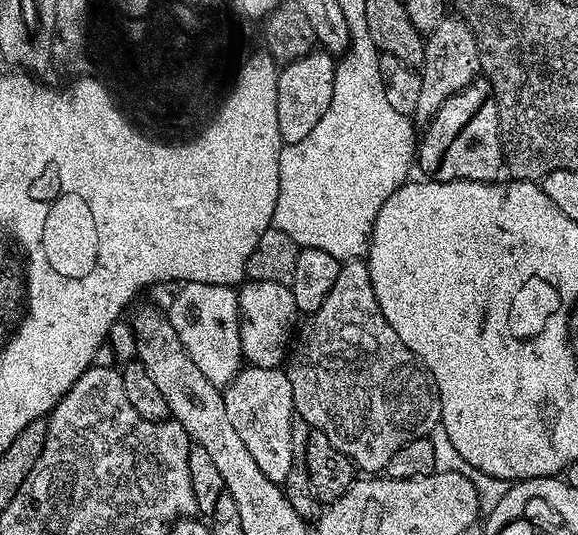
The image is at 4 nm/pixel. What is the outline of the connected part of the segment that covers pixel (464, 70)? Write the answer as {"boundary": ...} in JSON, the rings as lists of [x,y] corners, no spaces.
{"boundary":[[[446,17],[434,30],[427,32],[424,40],[424,64],[418,70],[422,90],[418,96],[414,119],[417,124],[424,125],[438,113],[438,109],[442,109],[442,105],[446,105],[451,95],[466,89],[466,85],[470,85],[481,74],[476,38],[463,19]]]}

